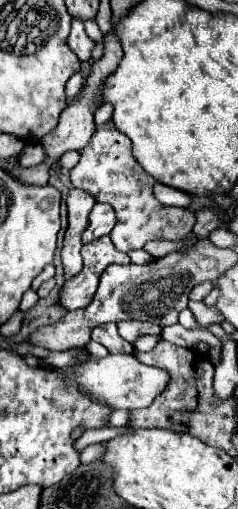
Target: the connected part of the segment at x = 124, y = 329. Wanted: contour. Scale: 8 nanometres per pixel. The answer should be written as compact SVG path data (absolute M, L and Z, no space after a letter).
M123 321L123 323L117 323L117 329L129 343L133 343L135 337L143 333L161 333L159 325L153 325L147 321Z

